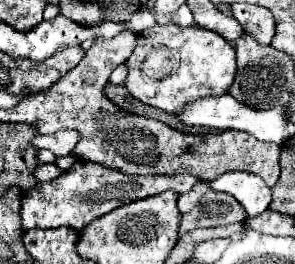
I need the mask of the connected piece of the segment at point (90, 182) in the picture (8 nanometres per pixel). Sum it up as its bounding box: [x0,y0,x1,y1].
[21,160,197,230]

